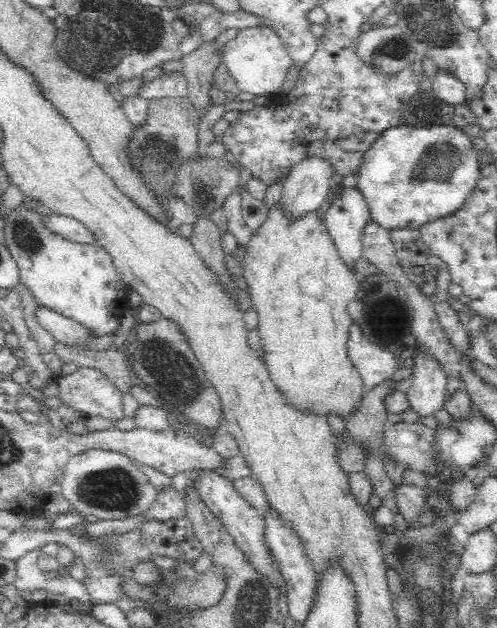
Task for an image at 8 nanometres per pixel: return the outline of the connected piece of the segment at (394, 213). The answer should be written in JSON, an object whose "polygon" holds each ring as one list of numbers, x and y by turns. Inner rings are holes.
{"polygon":[[455,125,427,128,398,126,379,134,363,154,357,171,357,187,363,192,368,203,370,219,390,232,395,229,418,231,431,221,455,215,465,205,481,177,477,154,471,138]]}

